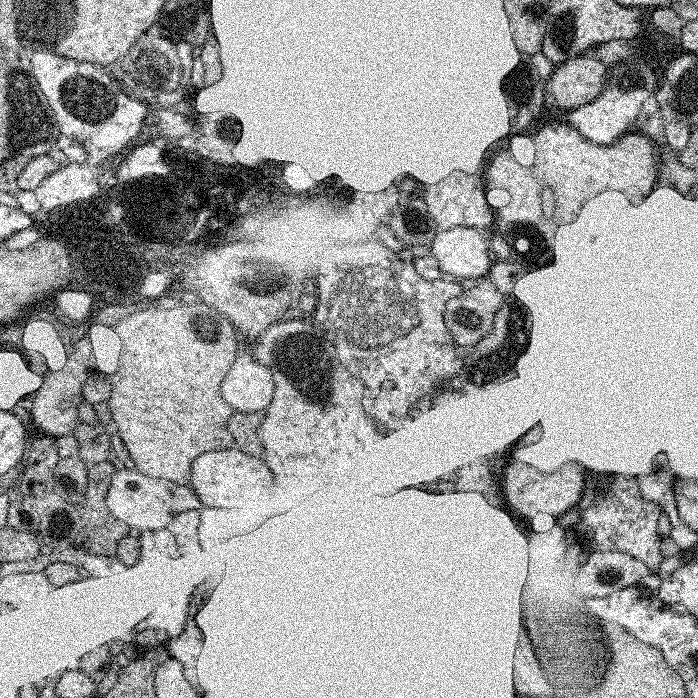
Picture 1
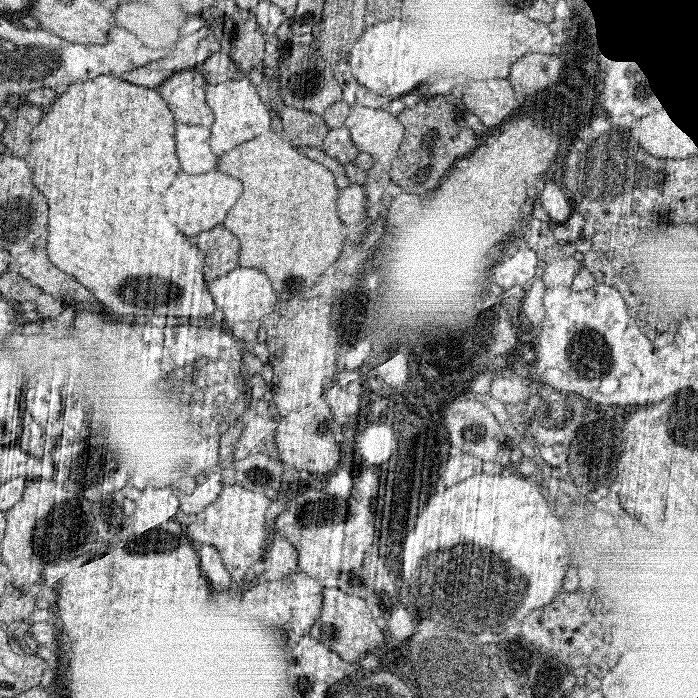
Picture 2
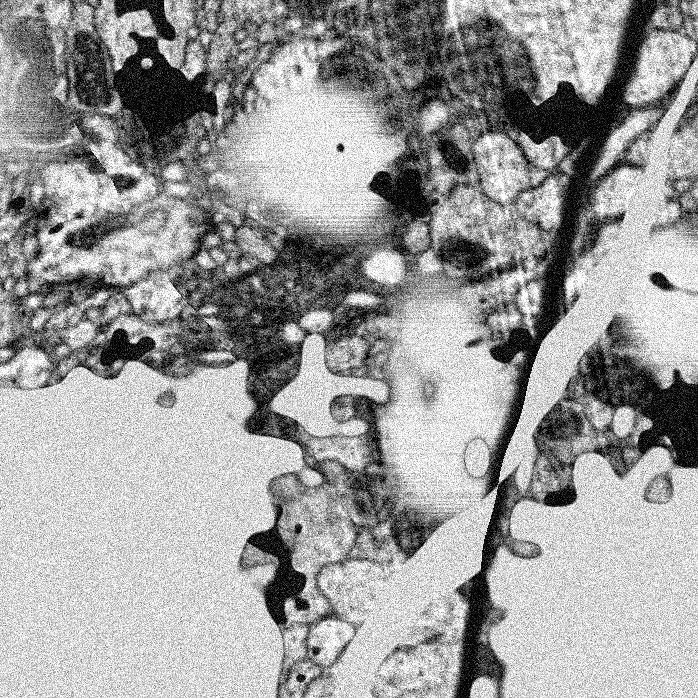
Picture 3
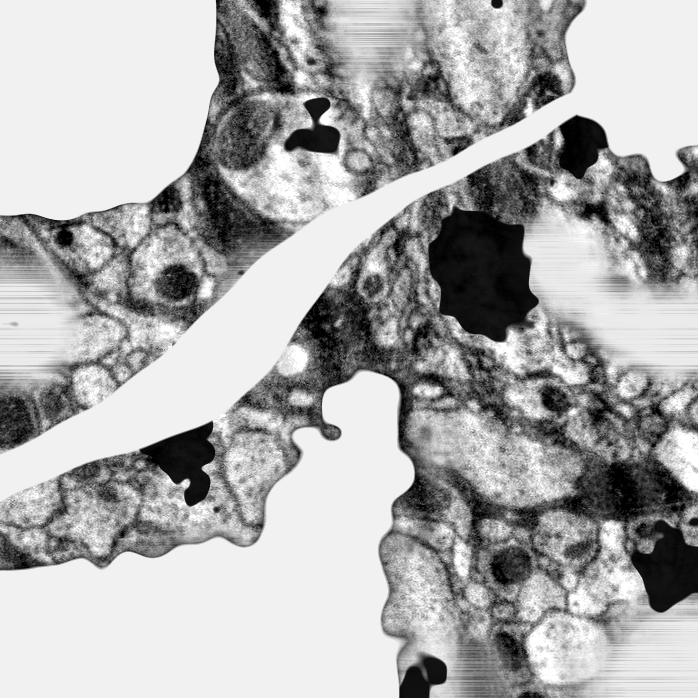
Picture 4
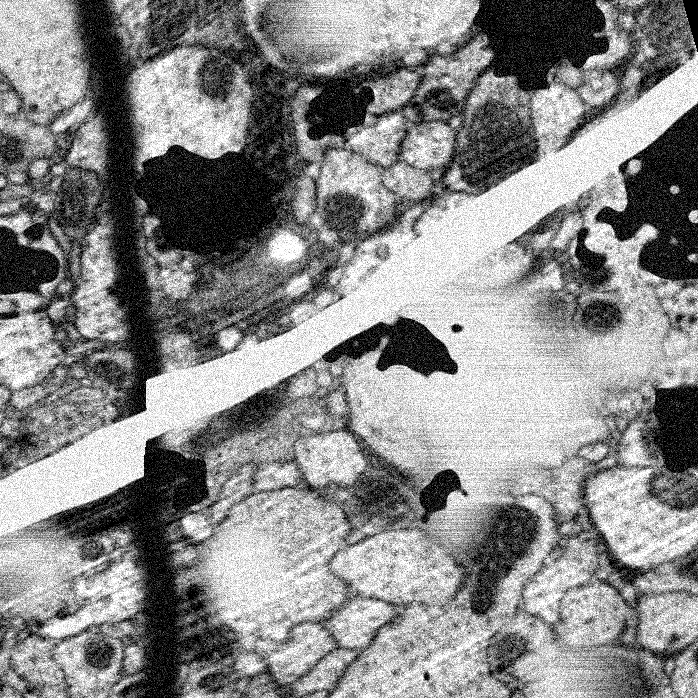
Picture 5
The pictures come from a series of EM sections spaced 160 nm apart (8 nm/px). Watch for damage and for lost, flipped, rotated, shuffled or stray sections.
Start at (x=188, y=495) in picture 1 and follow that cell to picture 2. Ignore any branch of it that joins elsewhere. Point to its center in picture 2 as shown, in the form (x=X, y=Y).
(x=239, y=115)

